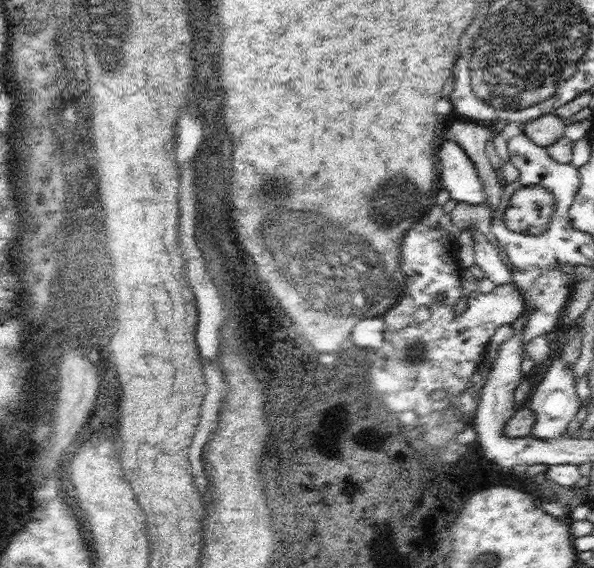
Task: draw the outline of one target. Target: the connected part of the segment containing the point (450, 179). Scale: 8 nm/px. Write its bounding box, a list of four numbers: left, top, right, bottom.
[436,139,486,205]

